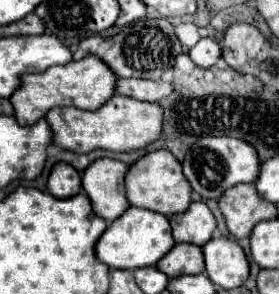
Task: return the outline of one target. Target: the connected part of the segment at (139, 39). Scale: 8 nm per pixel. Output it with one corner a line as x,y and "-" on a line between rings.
140,19
126,25
114,37
92,35
80,41
72,59
78,61
86,55
100,57
116,77
140,77
140,79
160,79
166,69
174,65
174,59
182,53
182,45
174,35
174,27
166,19

